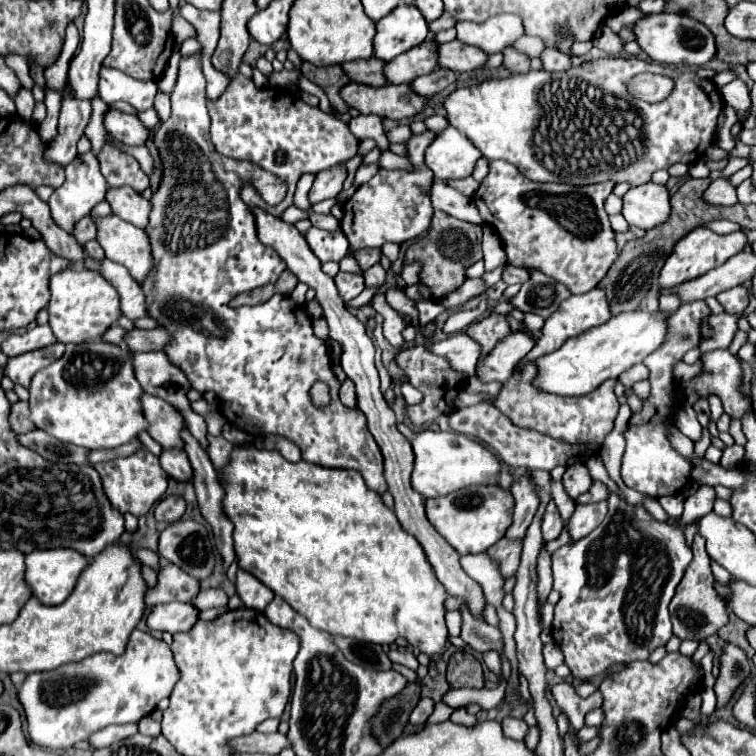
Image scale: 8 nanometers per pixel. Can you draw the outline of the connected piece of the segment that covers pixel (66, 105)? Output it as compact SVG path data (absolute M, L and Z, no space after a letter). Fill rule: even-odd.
M68 88L62 92L62 110L58 120L58 136L44 150L44 160L68 166L76 158L76 144L84 134L84 128L90 120L90 102L74 100L68 96Z

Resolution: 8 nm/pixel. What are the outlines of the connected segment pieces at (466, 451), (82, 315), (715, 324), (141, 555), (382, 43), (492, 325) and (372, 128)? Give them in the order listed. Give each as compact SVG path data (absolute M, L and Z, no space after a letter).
M424 430L412 438L412 448L416 456L412 486L424 498L446 496L464 486L486 486L498 482L500 460L484 444L476 442L474 438L468 438L466 434L456 434L452 430Z
M66 268L50 278L50 292L50 326L54 330L54 336L62 344L82 344L88 340L98 340L122 316L120 296L116 294L114 286L108 284L98 272Z
M712 314L704 322L704 338L700 342L700 352L708 354L712 350L728 350L734 334L738 332L738 318L742 314Z
M139 548L136 552L136 556L138 556L139 560L150 567L152 567L156 572L158 572L159 568L159 556L156 552L153 552L146 548Z
M400 4L388 16L376 24L374 56L390 62L392 58L408 52L410 48L424 42L428 36L428 22L416 10L416 6Z
M490 314L488 318L482 318L480 322L474 322L468 326L466 330L476 342L480 342L482 346L482 356L488 354L494 344L504 338L506 334L510 334L510 326L506 322L506 318L502 314Z
M354 116L350 120L350 130L356 134L358 140L364 140L364 138L374 138L376 144L380 146L381 150L388 150L390 148L390 142L382 130L382 118L380 116Z

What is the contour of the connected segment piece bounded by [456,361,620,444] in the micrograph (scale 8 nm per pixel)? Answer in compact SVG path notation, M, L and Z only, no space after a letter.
M529 362L520 370L514 369L512 376L502 384L502 388L496 396L490 396L486 392L480 392L480 394L462 392L456 399L456 408L462 409L464 406L488 400L502 414L506 414L514 424L518 424L522 428L532 428L532 430L538 430L552 438L560 438L570 444L604 442L604 436L612 430L614 418L620 408L620 402L614 394L614 380L602 382L600 388L592 390L592 394L586 394L584 398L556 398L556 394L544 394L544 390L536 390L536 386L532 385L532 380L536 375L535 362Z

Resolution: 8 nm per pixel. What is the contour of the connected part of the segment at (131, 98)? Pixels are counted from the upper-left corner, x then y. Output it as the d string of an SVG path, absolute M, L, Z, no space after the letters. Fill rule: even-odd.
M102 68L100 70L100 98L106 104L124 100L130 106L136 108L136 112L148 110L154 106L154 96L158 92L154 80L136 80L128 74L122 74L114 68Z

